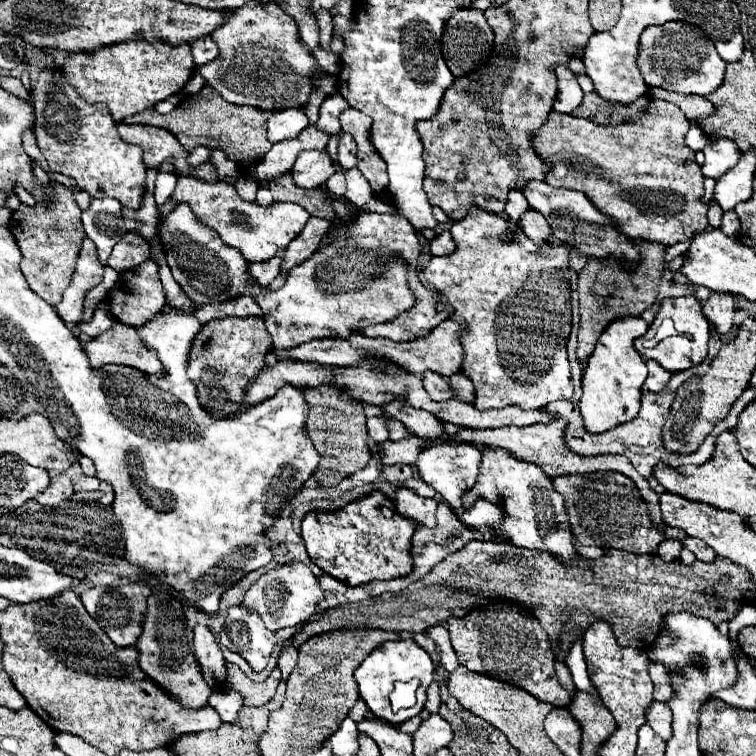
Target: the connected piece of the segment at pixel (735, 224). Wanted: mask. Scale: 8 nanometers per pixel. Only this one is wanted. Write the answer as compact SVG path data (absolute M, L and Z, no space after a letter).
M725 212L721 230L723 230L725 234L729 234L729 236L733 236L733 234L737 234L737 232L739 232L739 218L737 218L737 214L735 214L735 212Z

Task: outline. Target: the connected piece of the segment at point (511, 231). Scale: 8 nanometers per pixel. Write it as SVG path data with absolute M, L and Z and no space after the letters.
M513 190L513 192L509 192L509 198L507 198L507 210L505 210L509 228L507 228L507 234L503 236L505 242L513 242L515 232L521 230L521 214L523 214L523 210L527 210L527 208L529 208L529 204L527 204L525 196L523 196L520 191Z

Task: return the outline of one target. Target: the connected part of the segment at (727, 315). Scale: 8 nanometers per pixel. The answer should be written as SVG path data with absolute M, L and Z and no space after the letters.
M713 292L709 300L703 304L703 314L719 334L729 334L733 326L733 314L735 314L733 294Z

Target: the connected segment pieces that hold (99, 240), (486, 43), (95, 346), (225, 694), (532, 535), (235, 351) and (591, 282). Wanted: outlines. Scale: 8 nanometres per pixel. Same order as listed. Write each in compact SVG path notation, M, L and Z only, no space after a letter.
M101 198L93 200L89 214L83 214L83 228L85 234L95 242L97 256L105 264L113 246L121 240L121 236L127 232L123 230L123 216L121 216L121 204L113 198Z
M459 10L445 26L445 62L453 76L463 76L479 68L493 50L493 30L481 10Z
M115 322L109 330L83 344L91 368L105 364L121 364L137 368L145 374L161 374L161 362L153 348L149 348L135 328Z
M217 690L209 696L209 704L219 712L223 722L235 724L237 714L243 708L243 696L235 690Z
M483 448L481 470L475 486L463 496L463 508L469 510L475 498L483 498L505 510L507 518L497 526L507 532L507 538L515 546L547 550L571 566L587 566L587 558L579 556L571 544L571 526L565 512L563 496L553 488L551 478L531 462L519 460L507 450L487 450Z
M225 318L205 324L191 346L187 364L187 374L197 388L199 404L209 414L213 414L213 418L241 412L245 408L243 396L247 392L247 386L267 366L265 356L267 352L271 352L271 348L273 342L263 318Z
M635 240L637 250L641 252L641 264L627 272L615 260L587 260L587 266L579 274L579 340L577 340L577 362L585 364L591 356L601 332L619 318L641 316L657 300L657 286L663 276L663 256L665 246L655 242Z

